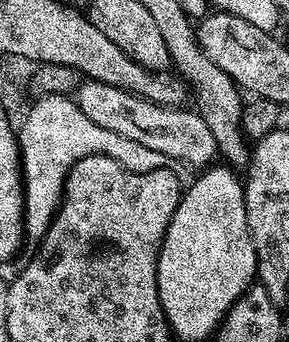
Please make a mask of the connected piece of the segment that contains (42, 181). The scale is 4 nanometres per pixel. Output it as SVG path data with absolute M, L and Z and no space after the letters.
M62 93L41 95L31 102L24 122L18 125L20 175L24 178L24 235L27 244L39 247L64 196L64 180L69 169L83 157L106 156L135 173L163 169L166 158L142 143L134 143L117 133L90 123L71 96Z

